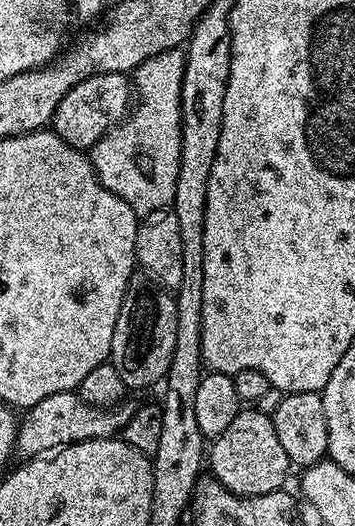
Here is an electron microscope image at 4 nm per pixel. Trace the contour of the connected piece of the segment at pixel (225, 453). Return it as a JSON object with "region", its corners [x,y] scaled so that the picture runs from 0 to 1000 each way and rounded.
{"region":[[[721,774],[685,776],[665,797],[654,797],[631,827],[600,833],[586,854],[589,888],[603,897],[606,916],[676,945],[792,932],[806,922],[806,897],[823,892],[811,865],[800,865],[800,848],[777,827],[769,791],[738,787]]]}

